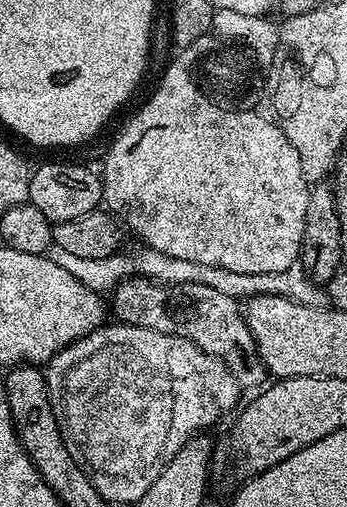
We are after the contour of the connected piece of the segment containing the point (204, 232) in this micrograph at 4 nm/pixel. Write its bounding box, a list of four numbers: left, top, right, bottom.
[101,47,311,274]

